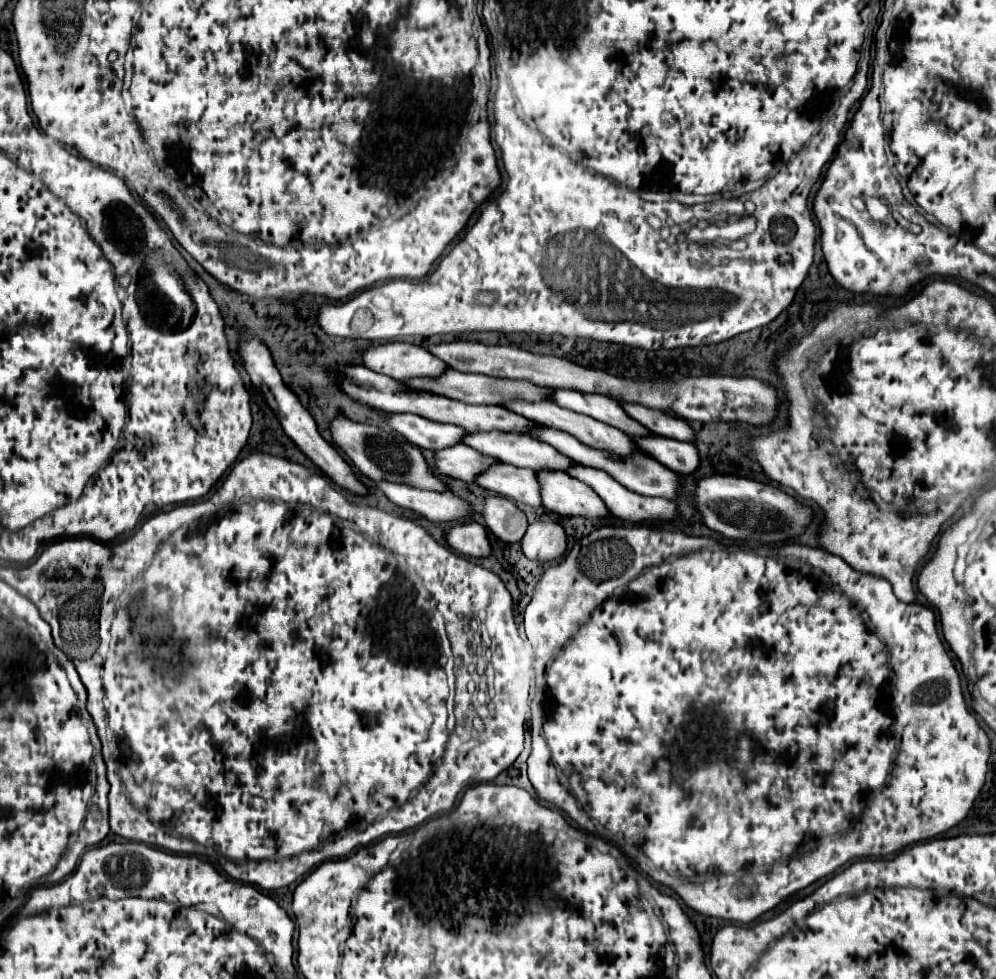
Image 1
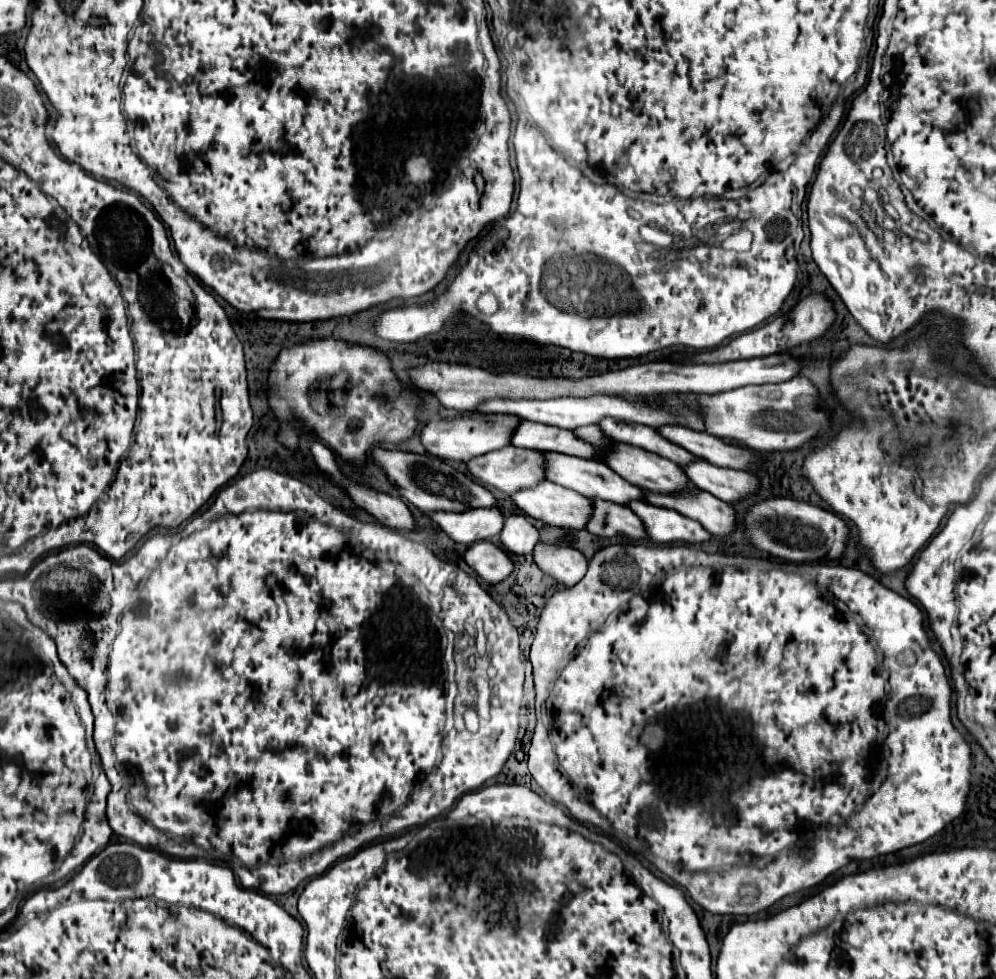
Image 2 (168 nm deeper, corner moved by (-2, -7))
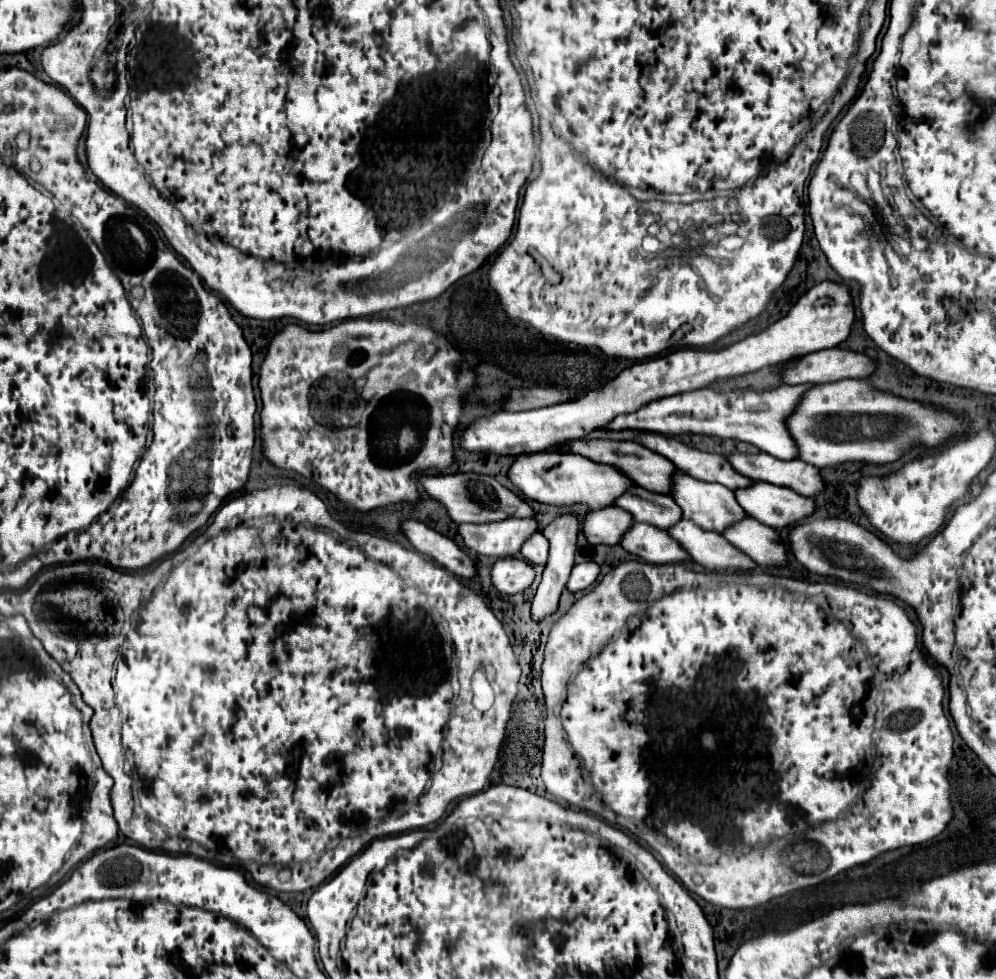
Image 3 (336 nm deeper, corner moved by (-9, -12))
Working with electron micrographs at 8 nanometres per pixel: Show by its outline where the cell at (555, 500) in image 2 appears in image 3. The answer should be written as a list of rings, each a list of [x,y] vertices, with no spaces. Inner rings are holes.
[[[604,508],[604,510],[592,510],[586,516],[584,522],[584,534],[590,544],[608,544],[616,546],[626,530],[632,526],[634,518],[628,516],[626,510],[622,508]]]

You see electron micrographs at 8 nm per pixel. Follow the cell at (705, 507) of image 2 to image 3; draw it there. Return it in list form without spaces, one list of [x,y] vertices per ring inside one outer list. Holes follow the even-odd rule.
[[[744,518],[732,528],[724,530],[724,538],[748,554],[760,566],[786,566],[788,550],[778,532],[760,524],[754,518]]]

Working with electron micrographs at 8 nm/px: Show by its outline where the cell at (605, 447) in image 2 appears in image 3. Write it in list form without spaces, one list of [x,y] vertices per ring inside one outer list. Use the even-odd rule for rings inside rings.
[[[676,474],[674,488],[672,488],[672,498],[682,508],[684,518],[692,520],[702,530],[714,530],[718,534],[722,534],[728,526],[732,526],[732,524],[736,524],[736,522],[740,522],[740,520],[744,520],[748,516],[744,512],[744,508],[738,504],[738,500],[736,500],[732,490],[728,490],[728,488],[724,488],[720,484],[710,484],[710,482],[694,480],[688,474]]]

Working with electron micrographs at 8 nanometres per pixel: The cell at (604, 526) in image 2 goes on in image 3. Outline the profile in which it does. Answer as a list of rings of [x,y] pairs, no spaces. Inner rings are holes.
[[[634,522],[634,526],[624,534],[620,546],[650,564],[676,564],[692,560],[668,532],[640,522]]]

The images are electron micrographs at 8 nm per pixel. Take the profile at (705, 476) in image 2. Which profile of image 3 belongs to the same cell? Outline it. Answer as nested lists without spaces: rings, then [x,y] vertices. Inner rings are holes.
[[[756,482],[746,490],[736,490],[736,500],[744,506],[748,516],[776,530],[782,530],[816,512],[812,498],[766,482]]]

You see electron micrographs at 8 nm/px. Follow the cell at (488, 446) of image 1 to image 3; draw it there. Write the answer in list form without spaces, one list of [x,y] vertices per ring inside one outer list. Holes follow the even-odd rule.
[[[632,488],[616,500],[616,506],[628,510],[636,522],[646,522],[660,530],[670,530],[682,518],[682,510],[672,496],[660,496],[644,488]]]

